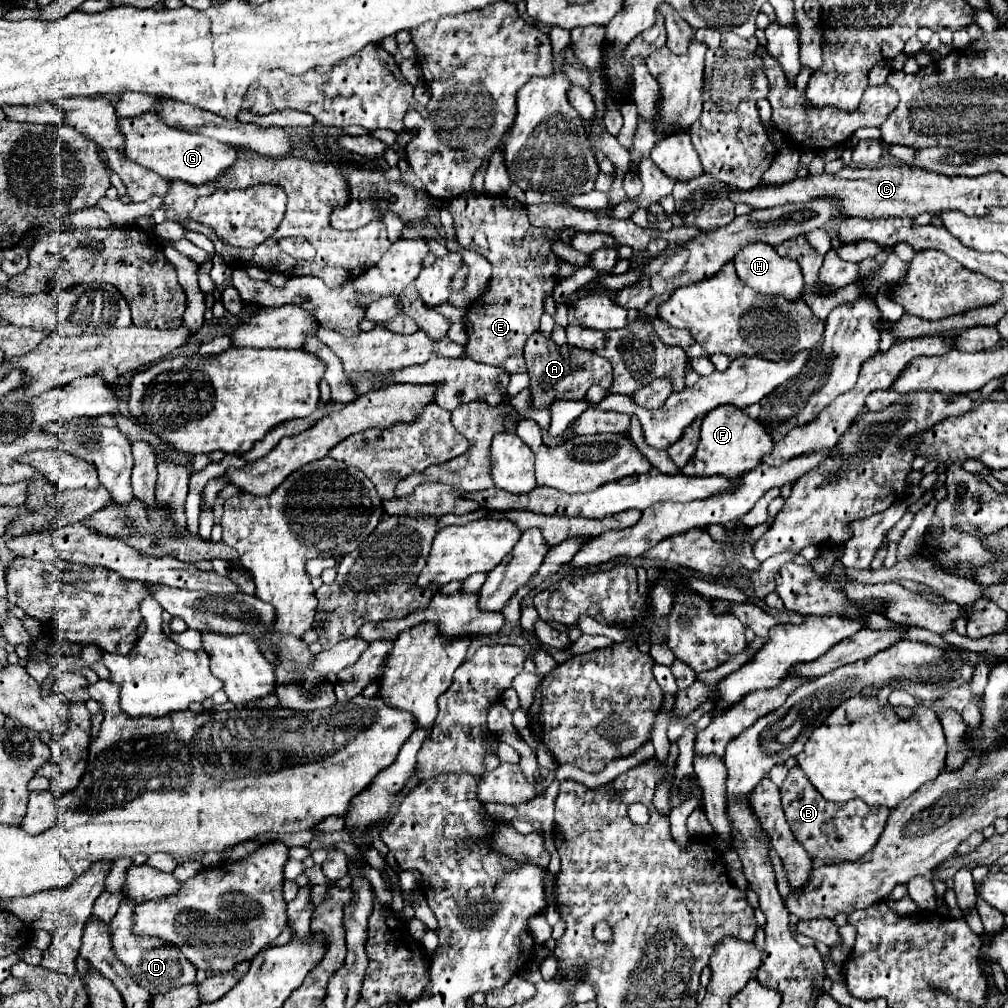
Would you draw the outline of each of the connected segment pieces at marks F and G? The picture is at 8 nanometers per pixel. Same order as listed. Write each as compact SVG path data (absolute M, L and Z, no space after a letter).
M720 405L714 411L710 411L702 421L702 439L700 445L690 459L690 463L684 467L686 475L724 475L724 477L740 477L748 473L752 467L760 463L764 455L768 455L774 447L772 435L762 425L760 419L750 417L742 409L736 409L732 405Z
M152 111L120 119L118 123L124 135L124 155L168 181L180 179L190 185L204 185L222 175L236 161L236 149L232 145L224 145L204 135L176 131L174 127L168 127L166 123L156 119Z

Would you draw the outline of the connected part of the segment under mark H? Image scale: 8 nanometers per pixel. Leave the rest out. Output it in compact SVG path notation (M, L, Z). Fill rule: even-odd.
M752 243L748 247L742 247L736 257L734 257L734 267L738 277L752 287L756 293L764 293L764 295L774 295L774 297L784 297L788 301L796 301L802 299L804 293L804 279L802 279L802 271L800 265L788 257L780 257L772 245L768 243Z

